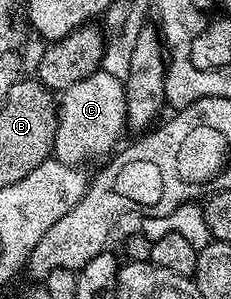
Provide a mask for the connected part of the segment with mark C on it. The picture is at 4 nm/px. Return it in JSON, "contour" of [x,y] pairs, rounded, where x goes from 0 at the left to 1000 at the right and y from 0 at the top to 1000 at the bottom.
{"contour":[[[442,231],[368,258],[368,271],[333,271],[333,284],[299,284],[299,298],[264,311],[247,355],[255,415],[229,518],[307,559],[377,552],[359,545],[390,532],[442,535],[476,522],[489,505],[481,488],[511,472],[515,448],[550,425],[537,268],[476,254]]]}

